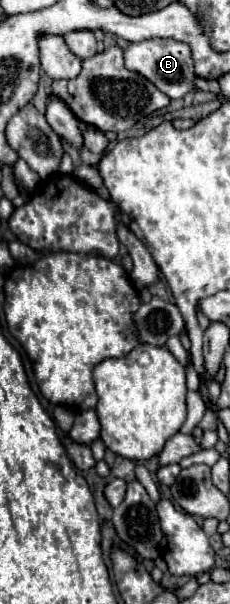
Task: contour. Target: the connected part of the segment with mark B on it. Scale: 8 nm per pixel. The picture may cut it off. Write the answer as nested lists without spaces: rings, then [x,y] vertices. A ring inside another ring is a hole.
[[[150,38],[138,44],[130,44],[124,50],[124,62],[128,70],[134,70],[142,74],[146,80],[156,84],[160,92],[164,92],[168,98],[184,98],[188,92],[194,90],[194,62],[190,56],[190,48],[182,42],[164,40],[164,38]]]

